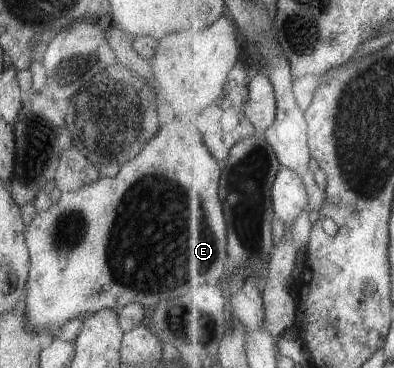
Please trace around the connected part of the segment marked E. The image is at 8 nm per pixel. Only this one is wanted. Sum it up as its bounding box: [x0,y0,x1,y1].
[23,112,231,333]

